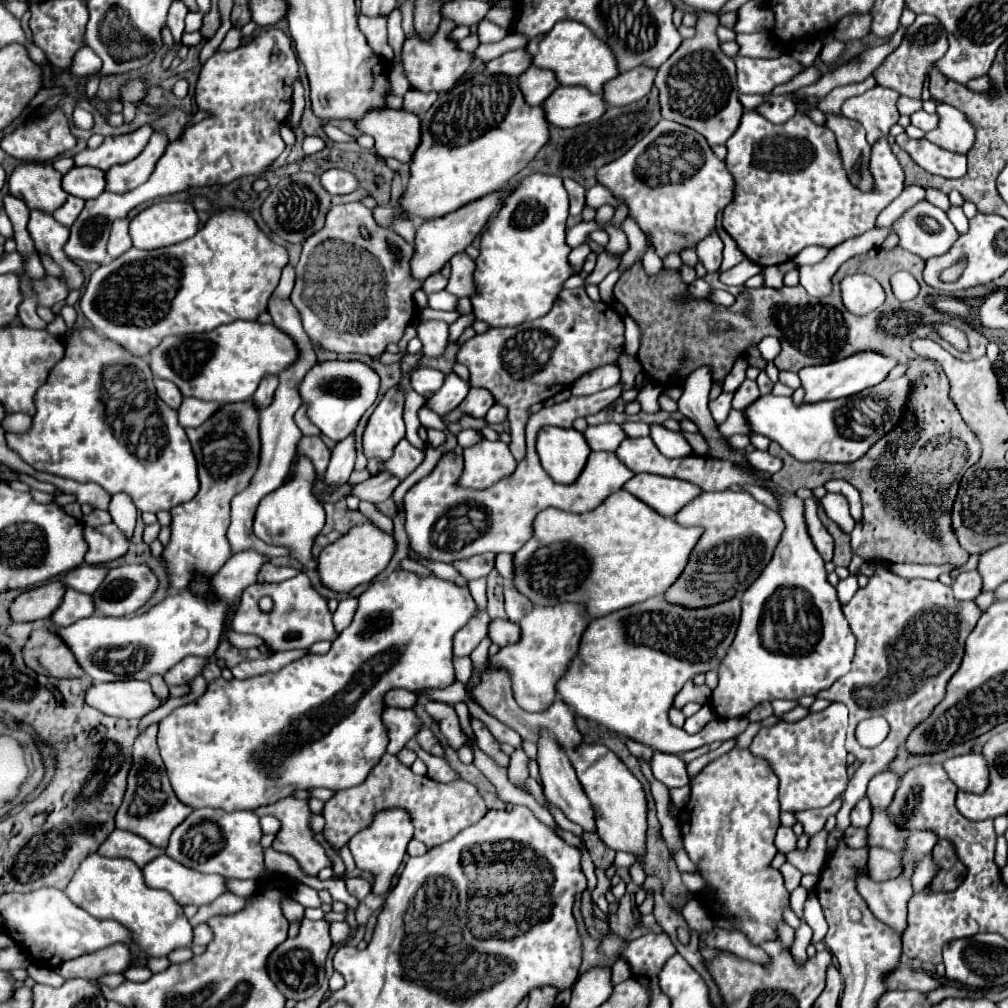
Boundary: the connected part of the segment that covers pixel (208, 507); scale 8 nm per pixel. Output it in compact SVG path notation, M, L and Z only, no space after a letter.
M251 400L223 404L205 424L187 428L185 432L197 458L201 490L193 500L171 510L171 542L163 550L163 558L173 590L187 588L195 570L205 572L207 576L217 574L219 568L229 560L229 556L233 556L231 544L227 540L231 510L229 504L235 494L243 492L251 484L261 452L259 410Z

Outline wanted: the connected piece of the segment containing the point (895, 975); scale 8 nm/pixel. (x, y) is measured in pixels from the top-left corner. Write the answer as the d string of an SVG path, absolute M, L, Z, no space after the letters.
M899 966L895 972L891 972L887 976L887 982L889 990L921 990L925 994L943 986L937 978L929 976L927 972L917 972L907 966Z

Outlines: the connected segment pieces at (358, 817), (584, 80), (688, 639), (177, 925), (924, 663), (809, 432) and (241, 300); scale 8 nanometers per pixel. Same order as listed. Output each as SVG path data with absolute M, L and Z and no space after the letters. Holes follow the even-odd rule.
M385 754L381 762L369 772L363 784L339 790L325 804L325 838L335 850L339 850L351 840L351 836L369 826L373 822L373 816L383 808L405 808L405 812L409 812L409 818L413 820L415 840L423 842L427 848L435 848L451 840L463 828L469 828L487 814L487 806L473 784L465 780L441 784L427 776L417 776L411 772L411 768L403 766L397 756Z
M557 22L551 32L535 36L525 50L533 56L533 66L553 70L561 86L587 86L591 92L601 94L603 86L619 76L617 58L609 52L609 46L579 22Z
M665 596L595 618L581 638L577 658L573 658L567 674L559 680L557 694L579 716L667 754L683 754L699 746L737 738L747 728L747 718L713 718L703 728L703 734L691 736L671 726L667 712L685 682L697 674L717 670L733 642L739 618L739 598L709 608L685 608L669 604Z
M93 854L83 860L71 878L65 894L73 904L81 906L95 918L111 918L133 932L137 946L147 956L167 956L179 946L191 944L193 928L183 914L183 908L165 890L151 890L143 882L141 868L125 858L105 858Z
M877 568L869 584L859 588L851 602L843 606L843 614L857 638L857 652L851 670L841 680L835 680L829 690L817 694L817 698L843 702L849 708L847 752L853 752L861 762L841 798L843 806L837 812L837 828L841 832L851 826L849 812L865 796L869 780L895 760L909 732L943 700L947 682L961 666L965 640L975 628L981 608L973 600L955 600L951 586L939 580L909 580ZM871 716L883 716L891 732L879 746L863 748L855 740L855 726Z
M901 376L897 380L883 380L881 384L849 398L823 400L817 404L795 404L791 398L767 394L751 404L745 414L755 434L763 434L781 444L793 458L801 462L819 460L831 464L849 464L859 460L877 440L881 440L881 436L901 422L905 414L905 400L909 400L909 378Z
M223 210L215 216L193 238L159 250L137 250L121 254L109 264L97 268L79 300L87 320L109 340L121 344L133 356L147 356L165 336L211 332L221 324L233 320L257 320L259 314L267 312L269 298L279 284L281 268L289 262L287 250L273 244L243 210Z

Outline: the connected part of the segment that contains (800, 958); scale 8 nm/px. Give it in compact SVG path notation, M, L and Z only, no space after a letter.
M801 922L801 926L795 930L795 940L791 946L793 958L798 964L805 963L809 958L806 948L811 944L811 936L813 936L813 930L805 922Z

